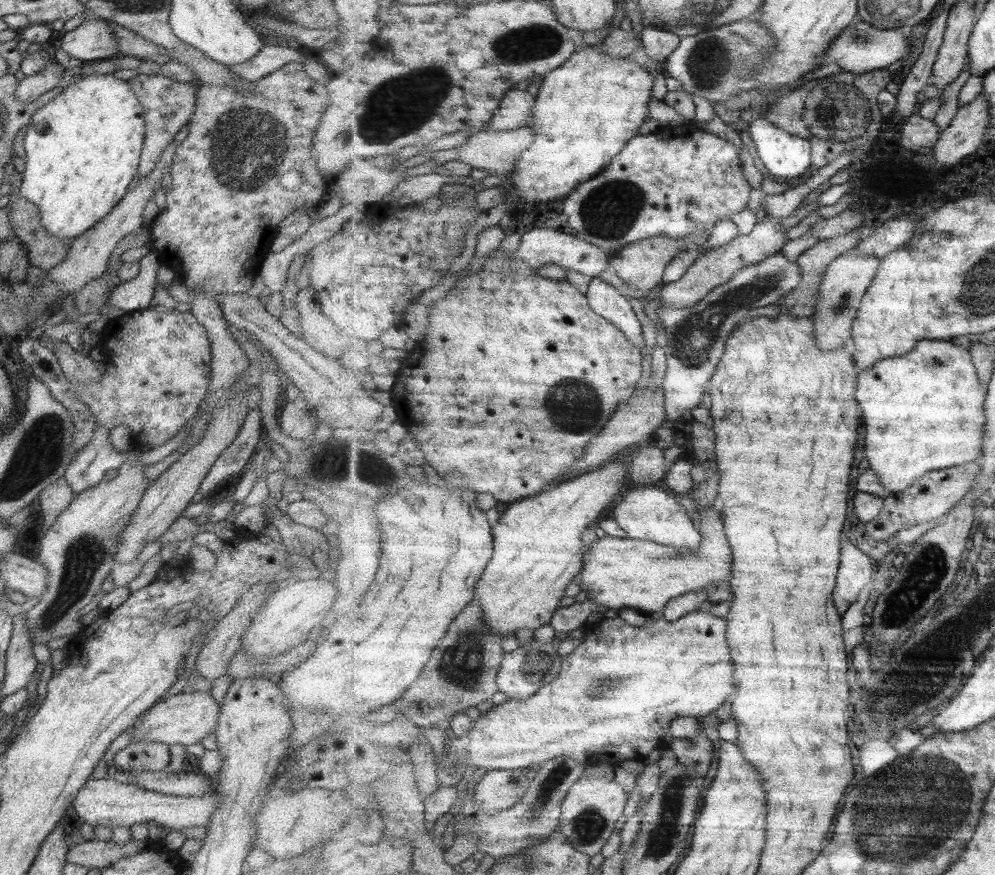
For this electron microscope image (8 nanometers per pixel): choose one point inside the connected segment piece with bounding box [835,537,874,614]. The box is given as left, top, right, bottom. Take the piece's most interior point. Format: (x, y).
(856, 573)

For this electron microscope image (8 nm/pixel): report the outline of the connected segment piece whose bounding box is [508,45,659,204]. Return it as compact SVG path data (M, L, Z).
M598 45L596 47L586 47L581 51L577 51L576 54L566 63L550 72L545 77L545 81L541 86L541 92L536 100L536 107L534 107L534 122L530 127L536 129L536 143L530 147L522 157L519 158L516 170L509 172L508 176L513 180L513 186L517 190L517 194L520 196L520 204L528 204L542 201L556 200L556 198L565 197L568 198L570 194L581 187L582 184L600 176L616 159L622 154L623 151L628 147L628 144L640 135L640 128L646 124L646 120L650 118L650 102L654 98L654 93L659 85L659 76L656 76L650 70L646 70L644 66L634 62L631 58L628 59L617 59L616 57L610 56L605 53Z

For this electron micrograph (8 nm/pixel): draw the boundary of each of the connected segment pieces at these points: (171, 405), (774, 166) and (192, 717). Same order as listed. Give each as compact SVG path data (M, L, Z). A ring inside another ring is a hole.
M148 308L127 311L124 316L109 319L106 328L100 331L99 334L102 342L100 344L100 350L107 357L106 363L114 364L115 372L110 376L107 376L105 372L99 382L84 385L84 391L77 393L77 397L91 408L97 420L97 425L104 425L109 432L114 425L126 425L131 430L135 445L140 446L142 449L146 448L146 450L160 446L173 436L176 436L186 423L193 420L195 414L202 408L203 402L207 398L208 387L211 383L212 350L210 350L211 342L208 338L206 328L198 322L198 319L192 314L191 310L179 312L176 309L172 309L167 312L157 312L154 308Z
M766 116L749 126L758 154L772 175L798 178L808 172L814 160L810 139L796 136Z
M191 691L169 696L166 700L156 703L142 715L136 726L134 737L130 740L163 742L164 744L183 744L188 746L200 743L202 738L214 733L217 729L221 707L208 692Z

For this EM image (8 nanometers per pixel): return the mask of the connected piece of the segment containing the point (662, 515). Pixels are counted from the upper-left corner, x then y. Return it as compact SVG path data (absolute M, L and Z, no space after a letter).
M644 486L627 489L615 509L617 521L629 536L636 540L651 540L670 548L678 548L682 552L698 552L702 548L702 531L697 519L688 512L684 504L680 504L677 494L660 487Z

